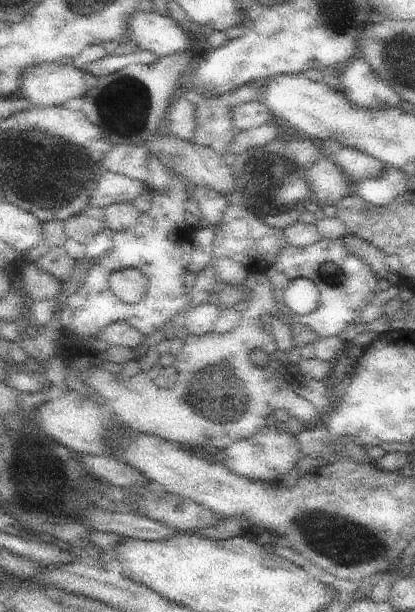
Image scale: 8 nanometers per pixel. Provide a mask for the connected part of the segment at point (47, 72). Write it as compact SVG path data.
M42 62L30 68L24 68L20 89L36 107L42 108L66 104L71 98L83 98L91 84L87 75L73 64Z

